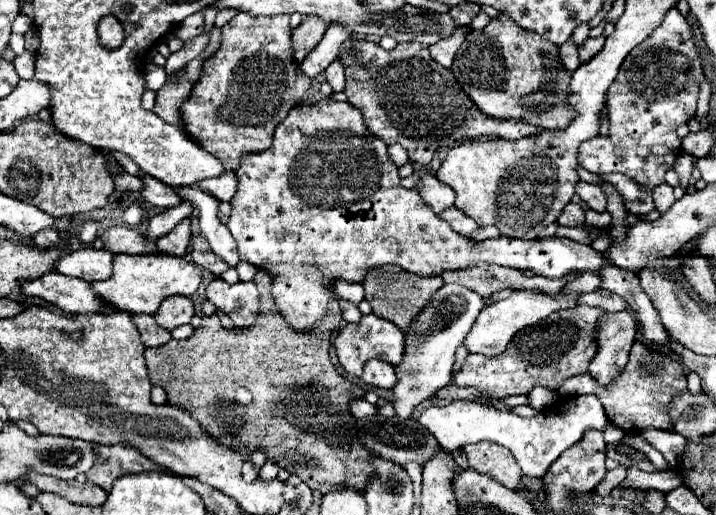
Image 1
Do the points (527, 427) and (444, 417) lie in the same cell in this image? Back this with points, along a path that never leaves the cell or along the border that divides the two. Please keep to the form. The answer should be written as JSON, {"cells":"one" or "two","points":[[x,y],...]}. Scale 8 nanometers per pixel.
{"cells":"one","points":[[485,422]]}

